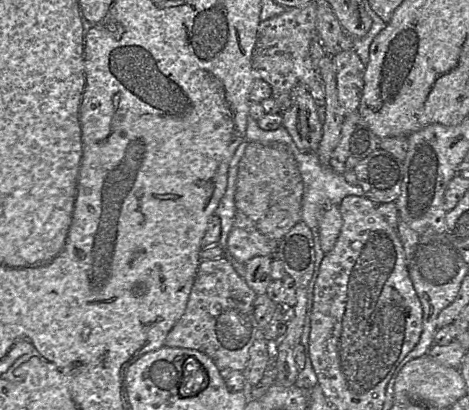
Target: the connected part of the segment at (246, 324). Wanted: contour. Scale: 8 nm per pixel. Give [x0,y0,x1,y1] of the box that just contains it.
[164,258,260,379]

